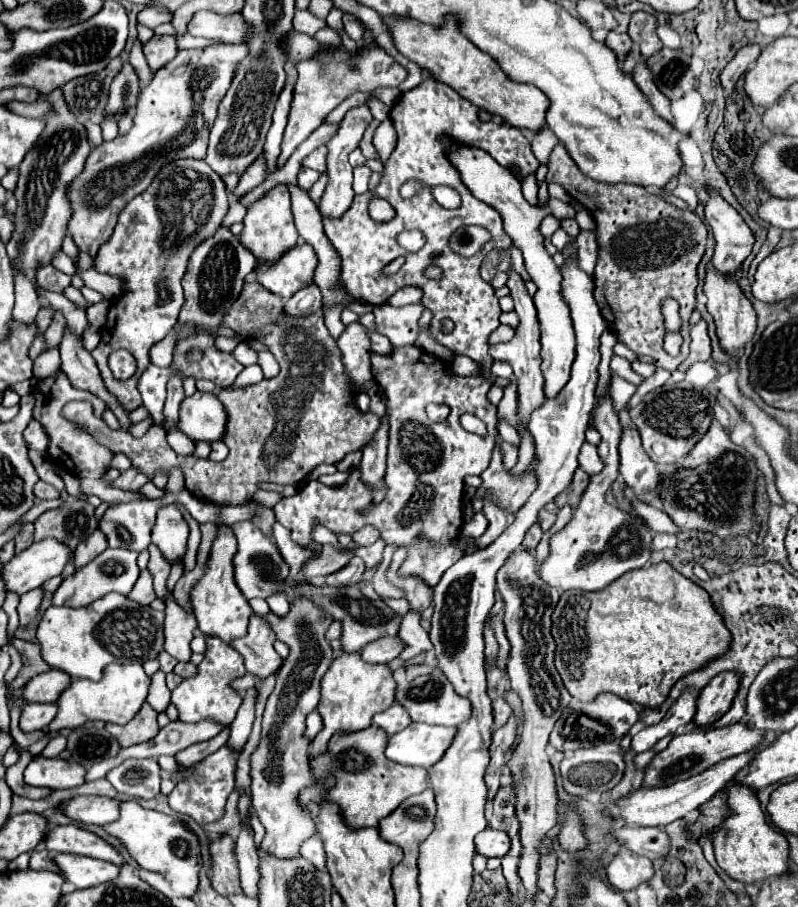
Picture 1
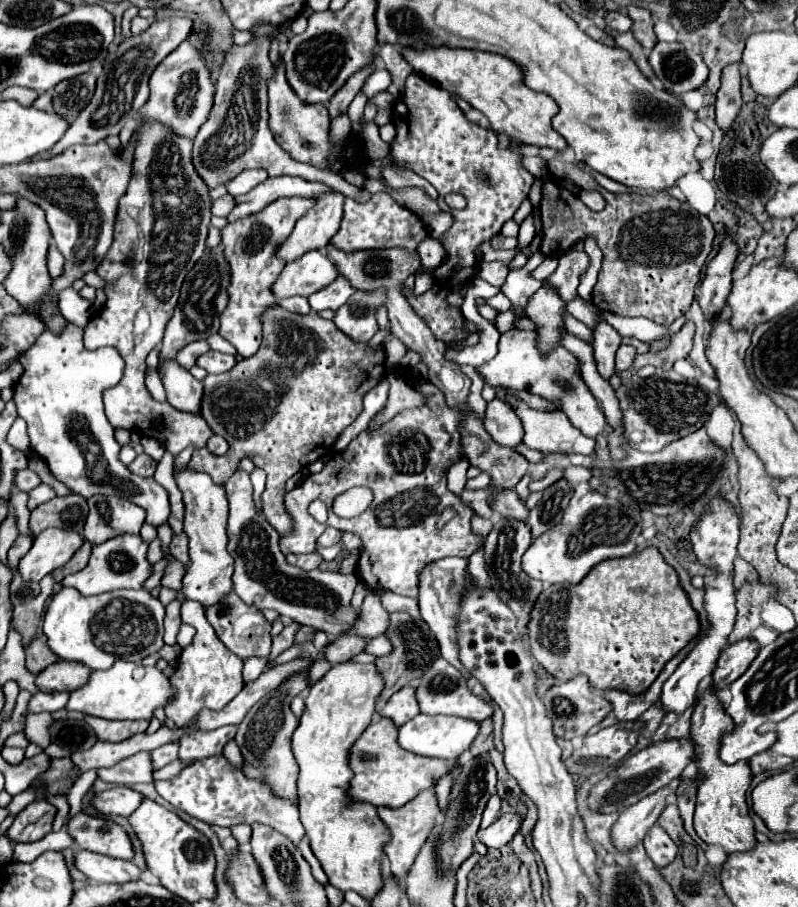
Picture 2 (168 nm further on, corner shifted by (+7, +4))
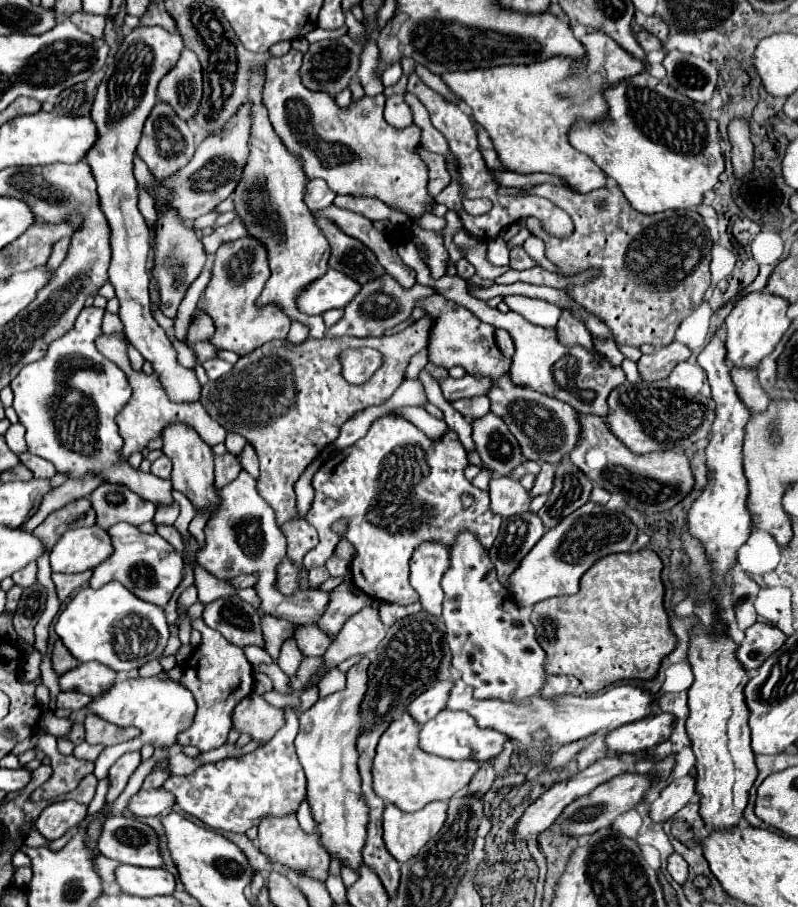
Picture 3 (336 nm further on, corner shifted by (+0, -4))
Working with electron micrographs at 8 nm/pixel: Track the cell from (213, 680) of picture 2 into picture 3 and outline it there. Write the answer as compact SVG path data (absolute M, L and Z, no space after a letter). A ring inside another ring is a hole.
M193 621L193 629L201 631L203 639L201 645L193 651L191 659L185 663L181 685L185 685L193 693L197 701L197 715L193 725L185 733L181 733L179 741L195 745L199 751L211 751L225 743L227 733L231 729L233 707L251 693L253 669L251 663L245 659L241 647L231 645L225 637L221 637L221 633L209 629L203 621Z

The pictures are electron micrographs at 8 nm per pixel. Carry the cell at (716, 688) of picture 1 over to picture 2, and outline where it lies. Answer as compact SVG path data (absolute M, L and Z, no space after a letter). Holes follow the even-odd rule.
M738 641L734 645L728 645L716 663L716 669L712 671L712 683L716 691L722 687L728 687L738 677L744 675L744 671L750 667L750 663L756 659L758 643L756 641Z

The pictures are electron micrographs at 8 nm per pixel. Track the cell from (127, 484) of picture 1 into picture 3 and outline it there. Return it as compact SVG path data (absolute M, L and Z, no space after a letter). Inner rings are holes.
M165 455L159 457L159 459L155 459L151 463L151 473L157 475L157 477L161 477L161 479L169 479L169 475L171 475L171 459L165 457Z

